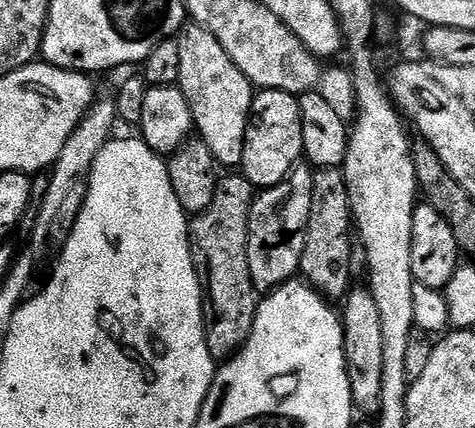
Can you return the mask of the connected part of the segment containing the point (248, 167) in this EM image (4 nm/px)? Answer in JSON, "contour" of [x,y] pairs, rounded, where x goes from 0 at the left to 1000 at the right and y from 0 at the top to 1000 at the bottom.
{"contour":[[[592,208],[547,210],[528,234],[528,271],[520,285],[507,404],[539,442],[583,432],[640,369],[634,329],[634,245],[627,222],[611,222]]]}

